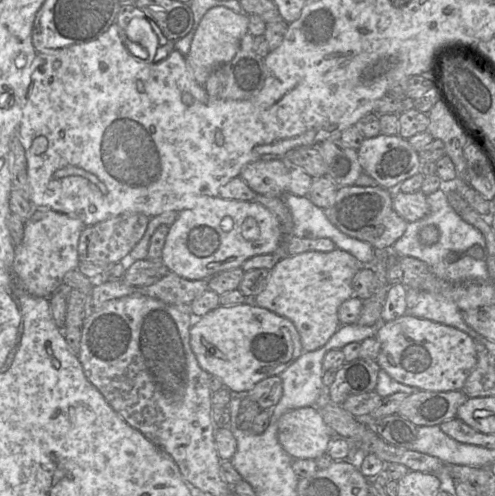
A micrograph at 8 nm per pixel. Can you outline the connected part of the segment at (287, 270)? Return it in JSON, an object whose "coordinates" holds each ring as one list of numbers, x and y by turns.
{"coordinates":[[337,247,329,252,306,251,286,255,270,270,265,288,256,295,256,305,289,319,300,335,304,352,317,350,341,326,338,309,354,295,352,281,362,267,355,256]]}

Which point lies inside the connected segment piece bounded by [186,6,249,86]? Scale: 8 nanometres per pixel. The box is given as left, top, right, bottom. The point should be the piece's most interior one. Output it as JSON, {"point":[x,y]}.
{"point":[216,41]}

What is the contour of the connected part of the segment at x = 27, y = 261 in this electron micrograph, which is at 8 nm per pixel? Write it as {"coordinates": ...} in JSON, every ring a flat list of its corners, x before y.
{"coordinates":[[36,209,25,221,22,242,15,246,12,271,17,282,29,294,49,298,62,285,65,274,77,269,79,238,85,227,80,218,51,209]]}

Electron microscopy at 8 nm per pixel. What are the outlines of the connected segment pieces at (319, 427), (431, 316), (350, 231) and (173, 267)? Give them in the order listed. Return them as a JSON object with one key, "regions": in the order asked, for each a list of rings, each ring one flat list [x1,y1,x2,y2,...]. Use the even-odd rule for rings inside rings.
{"regions":[[[316,406,285,412,278,420,278,440,293,459,317,459,335,436]],[[421,291,418,303,407,313,417,318,457,328,473,339,479,336,475,330,466,324,457,305,440,294]],[[343,186,336,193,334,204,323,209,329,221,350,237,369,243,374,249,391,247,405,233,408,222,397,214,393,208,393,192,381,186]],[[203,196,192,208,178,214,169,228,162,261,169,271,188,280,209,279,219,272,241,267,255,255,274,253,282,241,278,218,255,201]]]}

